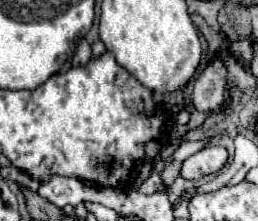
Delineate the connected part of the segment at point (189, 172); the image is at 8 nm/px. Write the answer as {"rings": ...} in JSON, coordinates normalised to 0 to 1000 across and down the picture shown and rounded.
{"rings":[[[798,661],[729,724],[713,724],[698,796],[713,814],[775,814],[783,796],[837,787],[884,724],[884,688],[860,661]]]}

